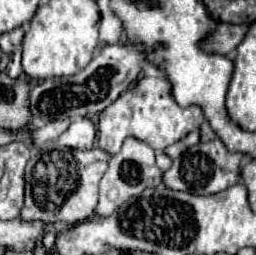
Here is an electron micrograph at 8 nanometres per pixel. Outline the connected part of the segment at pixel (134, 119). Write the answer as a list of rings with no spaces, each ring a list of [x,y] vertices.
[[[141,77],[133,87],[123,91],[107,109],[99,113],[97,141],[99,147],[107,153],[117,153],[127,137],[135,137],[145,141],[155,151],[163,151],[165,147],[177,143],[193,129],[199,129],[203,121],[203,113],[197,105],[179,107],[171,95],[169,81],[165,77]]]

